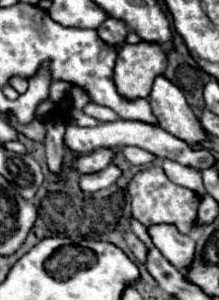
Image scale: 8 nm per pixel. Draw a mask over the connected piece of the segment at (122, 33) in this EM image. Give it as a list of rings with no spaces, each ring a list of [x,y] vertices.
[[[109,17],[109,19],[97,29],[97,35],[99,35],[101,41],[105,41],[107,45],[121,47],[121,45],[125,43],[125,37],[127,37],[127,25],[125,25],[121,19]]]

